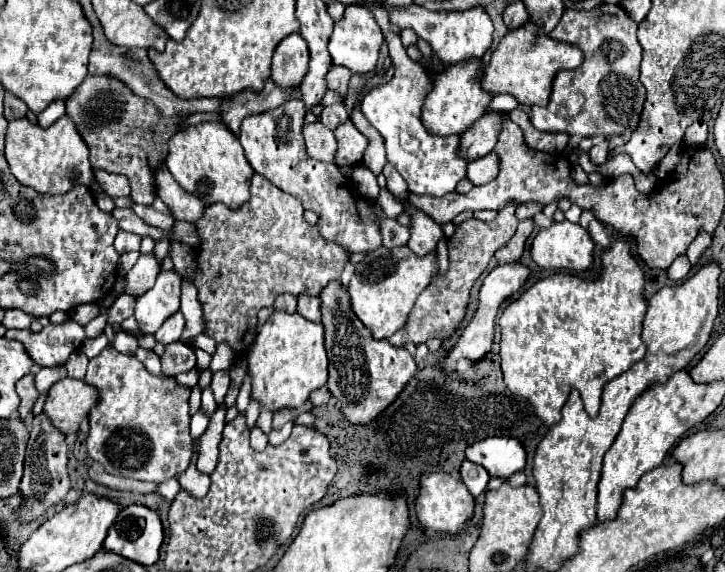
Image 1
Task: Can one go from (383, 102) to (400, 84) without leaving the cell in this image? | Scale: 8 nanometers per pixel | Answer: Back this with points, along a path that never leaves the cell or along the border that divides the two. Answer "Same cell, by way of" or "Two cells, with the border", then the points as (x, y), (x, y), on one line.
Same cell, by way of (401, 98)

